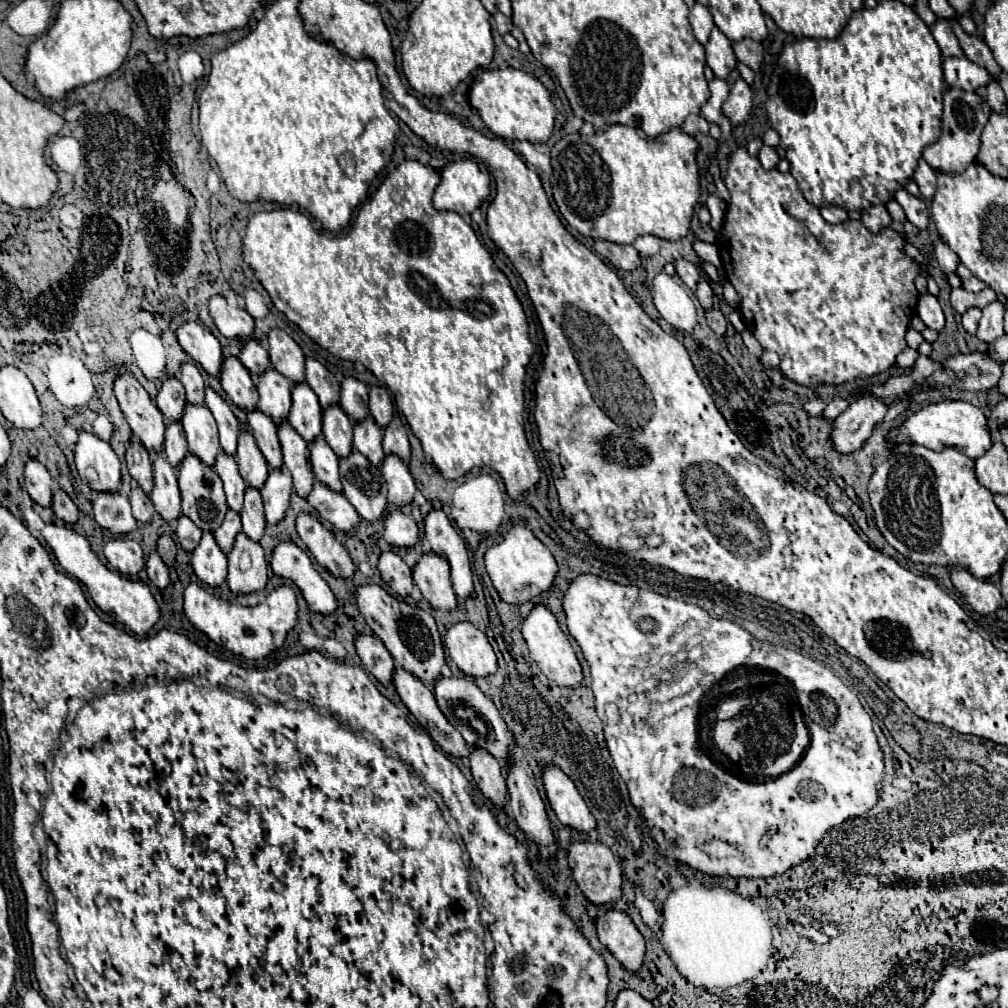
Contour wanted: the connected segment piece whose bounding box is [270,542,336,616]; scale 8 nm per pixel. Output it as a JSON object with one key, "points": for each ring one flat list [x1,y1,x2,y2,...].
{"points":[[282,542,274,548,270,562,276,576,296,584,314,614,330,616,336,610,336,598,322,576,316,572,308,554,294,542]]}

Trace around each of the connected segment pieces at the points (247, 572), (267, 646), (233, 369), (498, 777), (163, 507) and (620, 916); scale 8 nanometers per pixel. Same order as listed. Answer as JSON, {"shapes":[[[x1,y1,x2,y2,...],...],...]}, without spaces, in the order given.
{"shapes":[[[238,534,228,554,228,588,232,594,250,594,266,588,268,564,264,550,246,534]],[[190,584,184,590,184,614,190,620,190,624,196,630,204,632,212,642,248,660,268,658,274,650,282,648,288,632,296,624,296,612,298,612,298,604,290,586,280,586,272,590,264,600,264,604,258,604,254,608,230,606,230,602,218,600,214,594,210,594,198,584]],[[224,358,224,368,220,376,226,396,242,410,258,410,258,390,250,372,242,366,238,358]],[[472,750,468,760,470,760,470,770,474,776,474,782,480,788,480,792,488,800,492,800,494,806,506,808,508,806,508,788,506,788,506,780,502,778,500,762,494,760,494,756,490,756,484,750]],[[164,454,154,456,154,490,150,494,156,512,166,520,176,520,180,512,180,490,176,482,176,472,168,464]],[[610,910,596,920,600,942,612,952,612,956,632,974,644,962,644,938,632,924,626,912]]]}

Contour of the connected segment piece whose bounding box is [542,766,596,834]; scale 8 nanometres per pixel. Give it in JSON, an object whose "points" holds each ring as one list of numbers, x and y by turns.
{"points":[[548,766,544,768,542,780,546,786,550,806,554,808,558,820,564,826,570,826,572,830,578,830,584,834,596,830,596,820,592,812,588,810,586,802,578,794,574,782,562,770]]}

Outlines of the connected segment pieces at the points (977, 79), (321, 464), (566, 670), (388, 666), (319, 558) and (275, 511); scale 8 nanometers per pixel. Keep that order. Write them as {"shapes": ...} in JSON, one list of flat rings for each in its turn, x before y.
{"shapes":[[[946,58,944,64,944,80,950,88,958,88,958,90,966,90,966,92,974,92,980,86,986,86,992,78,990,74,976,66,974,62,970,62,968,58]],[[318,438,310,446,310,464,318,482,326,484,334,492,342,492,342,484,338,476,338,456,326,444,324,438]],[[538,604,530,612,530,616,522,624,522,636,528,644,528,650,534,658,534,662,546,674,548,680,556,682,558,686,566,686,566,688,578,688,582,684,582,666,576,658,576,652,570,646,570,640,566,638,566,634,560,630,558,620,554,618,554,614,546,606]],[[360,634,356,638,356,650,358,650,358,656,360,656,362,664,366,666,366,670,370,670,382,686,392,688,392,676,394,676,396,666,394,666,394,658,386,650,386,646,374,636]],[[302,512,296,520,296,530,314,556,314,560,326,568,336,578,352,578,356,566,352,564,346,548,336,542,334,534,326,530,318,520,314,520,310,514]],[[286,468,270,470,268,480,260,492,264,500,266,522,278,524,280,520,284,520,286,510,290,508,290,496,292,496,292,476,286,472]]]}

